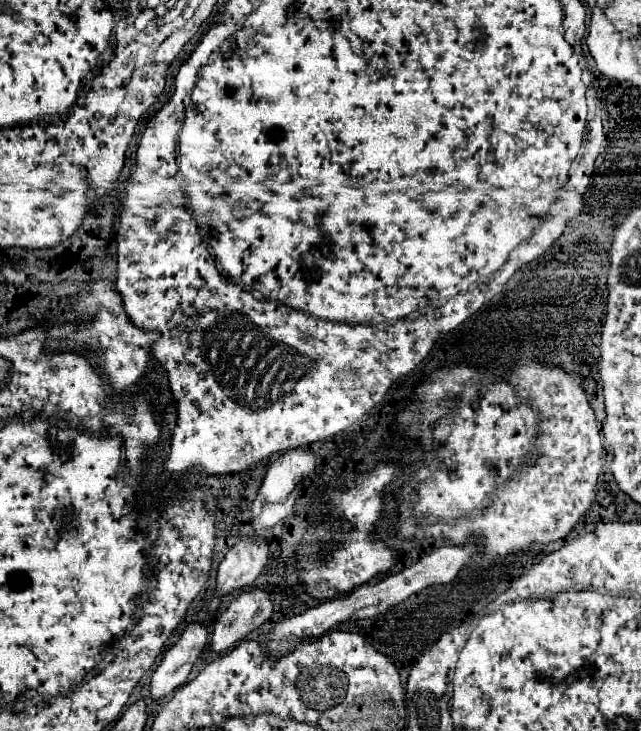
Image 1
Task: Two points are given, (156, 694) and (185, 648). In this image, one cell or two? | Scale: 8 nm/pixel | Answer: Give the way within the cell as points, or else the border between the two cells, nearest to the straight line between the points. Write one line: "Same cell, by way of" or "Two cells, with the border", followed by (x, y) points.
Same cell, by way of (161, 676)

